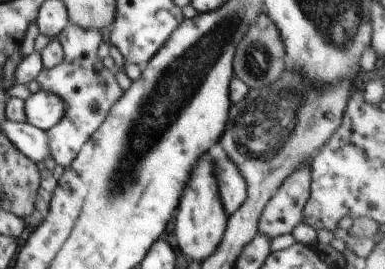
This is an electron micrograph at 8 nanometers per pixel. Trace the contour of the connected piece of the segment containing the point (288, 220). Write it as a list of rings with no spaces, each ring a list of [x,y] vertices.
[[[299,166],[265,205],[259,220],[258,232],[269,239],[292,234],[293,229],[303,222],[303,208],[310,196],[311,170]]]

